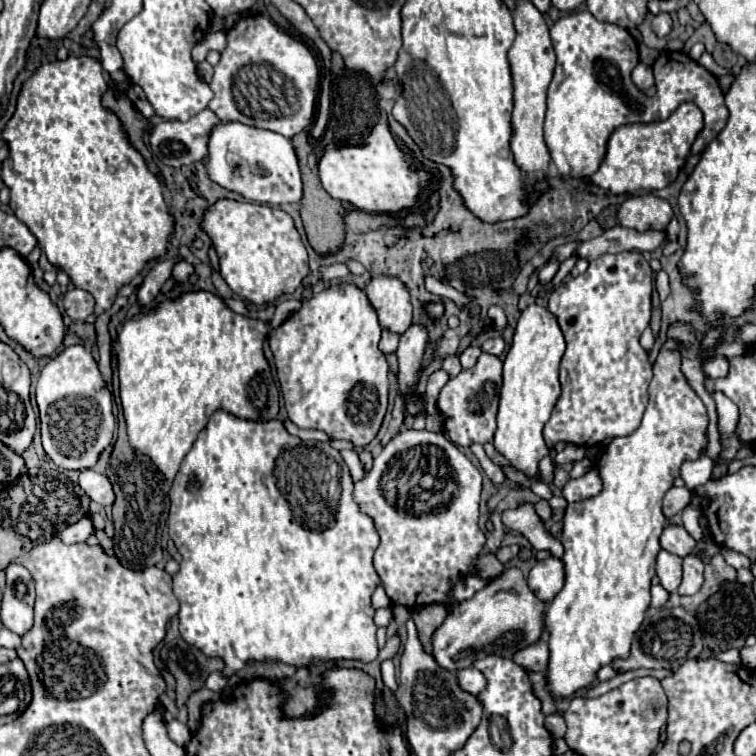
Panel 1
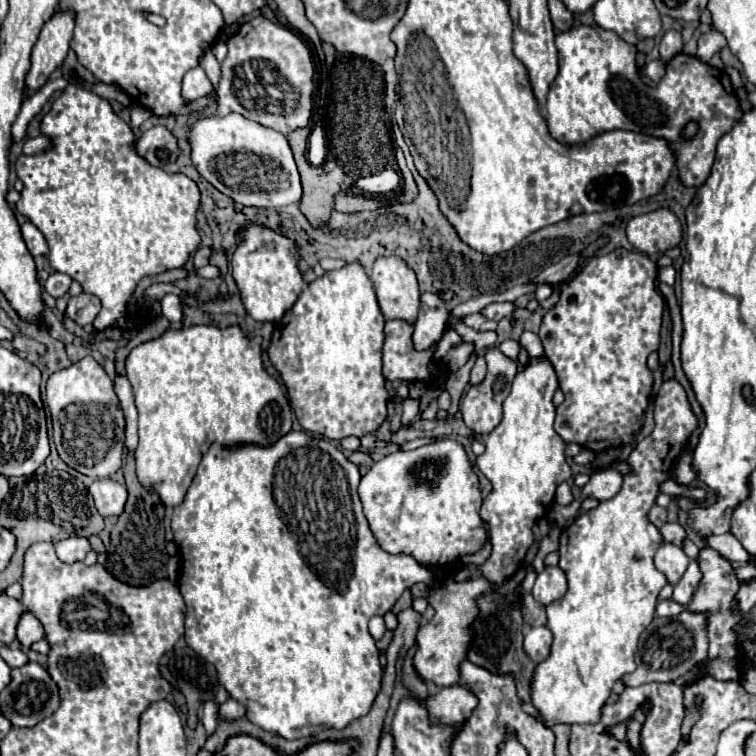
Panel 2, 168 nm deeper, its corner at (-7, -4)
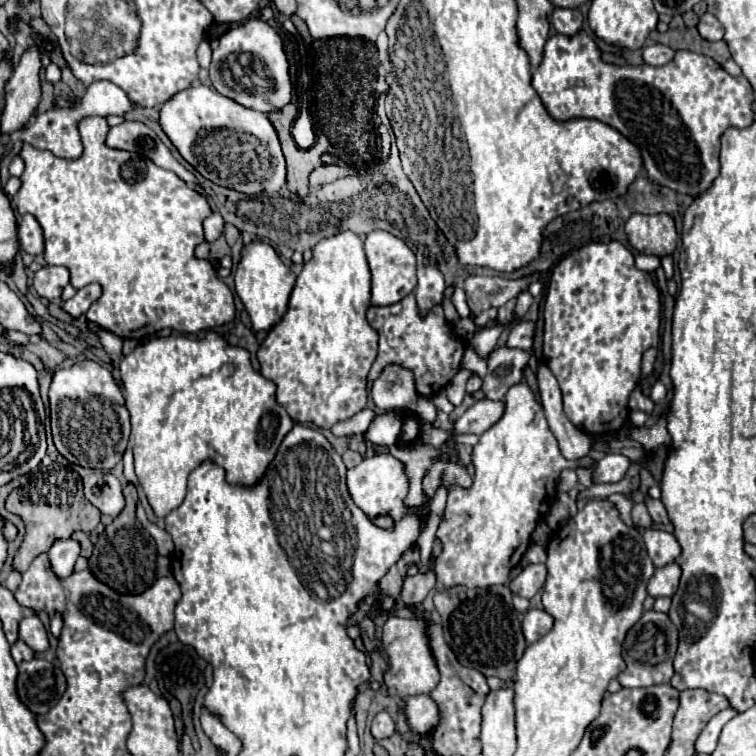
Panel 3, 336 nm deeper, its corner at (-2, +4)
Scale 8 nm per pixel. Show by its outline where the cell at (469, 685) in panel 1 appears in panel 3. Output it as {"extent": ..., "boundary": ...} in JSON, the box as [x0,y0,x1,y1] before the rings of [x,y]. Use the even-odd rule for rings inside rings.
{"extent":[404,695,438,735],"boundary":[[[416,695],[404,701],[404,717],[412,733],[428,735],[438,723],[438,707],[428,695]]]}

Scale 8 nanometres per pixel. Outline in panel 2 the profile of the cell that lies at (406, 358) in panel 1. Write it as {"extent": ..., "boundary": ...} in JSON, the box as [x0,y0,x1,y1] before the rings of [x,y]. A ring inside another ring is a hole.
{"extent":[413,293,449,351],"boundary":[[[423,293],[419,317],[415,321],[413,347],[417,351],[425,351],[425,349],[431,349],[437,341],[441,341],[447,329],[447,319],[449,319],[449,313],[445,309],[445,303],[437,295]]]}

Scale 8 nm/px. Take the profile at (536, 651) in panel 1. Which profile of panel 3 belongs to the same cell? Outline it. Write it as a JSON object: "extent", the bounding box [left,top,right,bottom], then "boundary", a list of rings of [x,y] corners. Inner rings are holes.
{"extent":[522,609,554,643],"boundary":[[[530,609],[522,621],[522,631],[528,643],[542,639],[554,625],[554,619],[544,609]]]}

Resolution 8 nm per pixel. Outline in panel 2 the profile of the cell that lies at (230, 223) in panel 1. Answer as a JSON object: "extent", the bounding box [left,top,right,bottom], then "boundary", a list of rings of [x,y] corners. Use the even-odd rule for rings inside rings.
{"extent":[231,221,305,321],"boundary":[[[247,221],[245,225],[241,225],[237,237],[241,241],[237,243],[235,253],[231,255],[231,267],[243,305],[255,321],[279,321],[285,311],[295,305],[305,285],[299,269],[299,245],[295,239],[285,237],[283,233],[265,227],[257,221]]]}

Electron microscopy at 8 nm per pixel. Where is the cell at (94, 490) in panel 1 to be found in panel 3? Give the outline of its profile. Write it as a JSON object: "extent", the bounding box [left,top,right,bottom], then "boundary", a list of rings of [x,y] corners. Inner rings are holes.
{"extent":[84,471,124,517],"boundary":[[[96,471],[84,481],[84,495],[86,499],[96,505],[104,515],[118,517],[124,509],[124,495],[122,485],[112,473]]]}

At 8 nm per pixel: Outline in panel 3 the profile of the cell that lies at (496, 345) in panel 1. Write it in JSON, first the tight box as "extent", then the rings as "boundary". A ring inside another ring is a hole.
{"extent":[508,321,536,349],"boundary":[[[520,321],[508,337],[508,347],[518,347],[518,349],[530,349],[534,343],[534,329],[536,321]]]}

